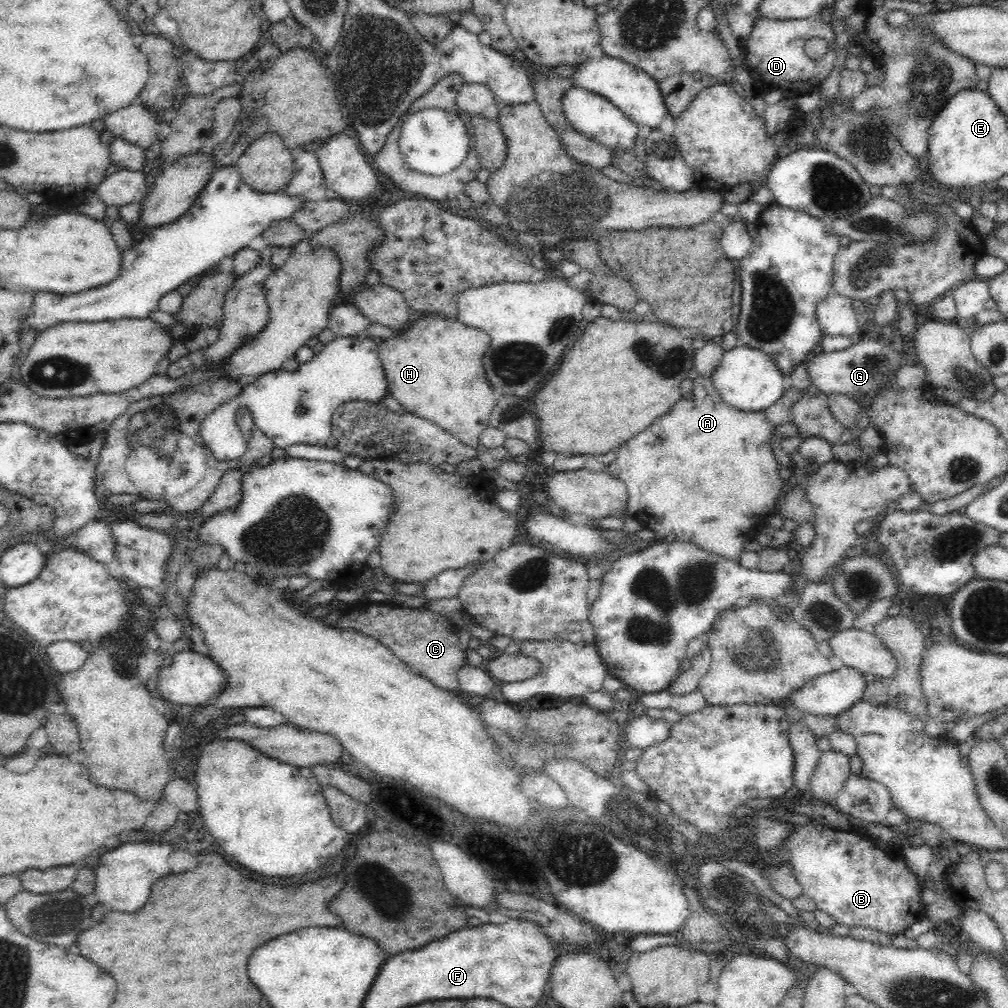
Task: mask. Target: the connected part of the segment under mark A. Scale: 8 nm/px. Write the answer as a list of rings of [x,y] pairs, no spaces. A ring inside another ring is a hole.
[[[699,376],[694,380],[693,386],[694,396],[692,396],[692,400],[682,397],[680,404],[676,404],[676,408],[672,408],[672,412],[668,412],[666,416],[660,416],[652,426],[638,432],[634,438],[630,438],[626,444],[622,444],[618,448],[616,460],[611,465],[607,465],[607,473],[624,481],[628,495],[625,516],[634,518],[642,527],[654,531],[658,538],[668,538],[668,542],[672,542],[672,540],[676,540],[676,542],[686,541],[704,551],[720,555],[722,558],[738,561],[744,551],[744,543],[754,537],[756,526],[768,522],[772,508],[776,504],[776,498],[782,492],[784,481],[778,473],[780,465],[773,453],[773,441],[771,439],[776,434],[777,427],[772,424],[772,421],[768,419],[768,414],[764,411],[745,412],[724,402],[710,377]]]

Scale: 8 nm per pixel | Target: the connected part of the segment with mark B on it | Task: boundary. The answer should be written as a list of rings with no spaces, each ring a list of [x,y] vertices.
[[[812,819],[810,824],[798,825],[792,829],[791,835],[776,848],[761,851],[759,857],[769,865],[784,865],[788,861],[794,867],[792,871],[802,886],[803,894],[816,904],[817,909],[832,916],[835,924],[848,928],[870,928],[888,936],[896,936],[904,934],[914,922],[926,916],[922,901],[924,887],[906,865],[902,846],[889,845],[880,839],[860,834],[855,829],[832,829]]]

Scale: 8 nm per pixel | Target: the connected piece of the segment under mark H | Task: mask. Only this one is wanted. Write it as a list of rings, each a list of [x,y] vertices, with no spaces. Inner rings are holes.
[[[421,315],[399,335],[382,341],[379,345],[379,359],[384,369],[389,393],[401,404],[404,411],[424,418],[436,427],[456,436],[469,448],[479,448],[481,432],[490,427],[491,413],[498,400],[494,397],[493,389],[487,382],[483,367],[485,352],[490,346],[487,332],[470,328],[458,321],[440,315]]]

